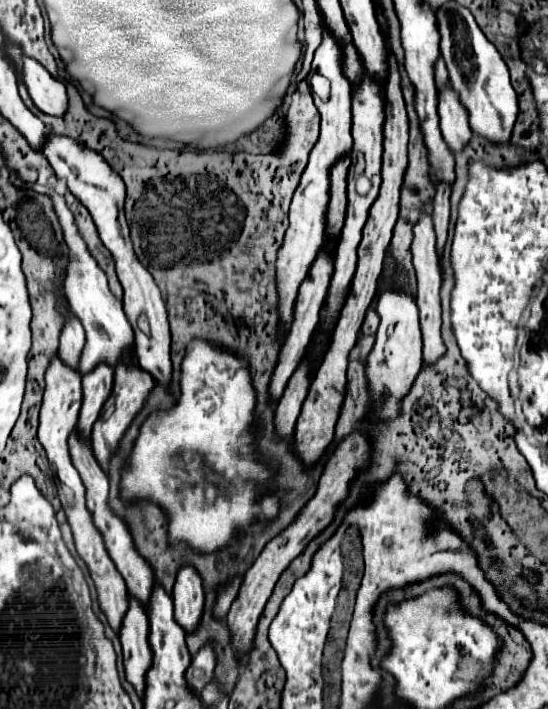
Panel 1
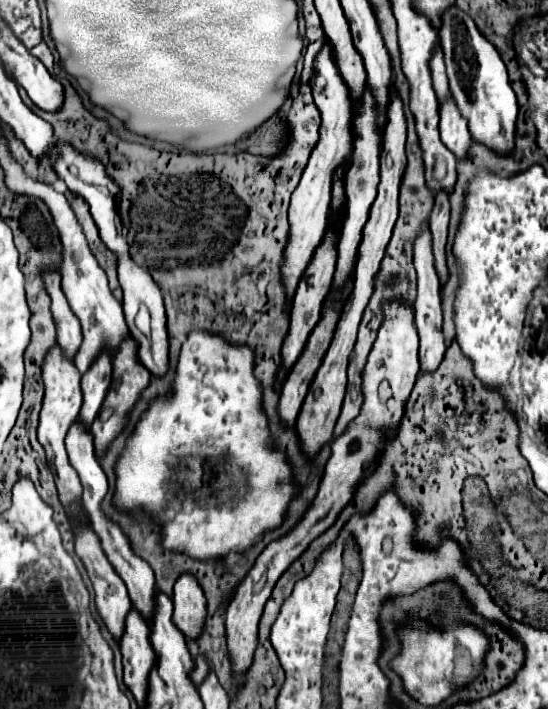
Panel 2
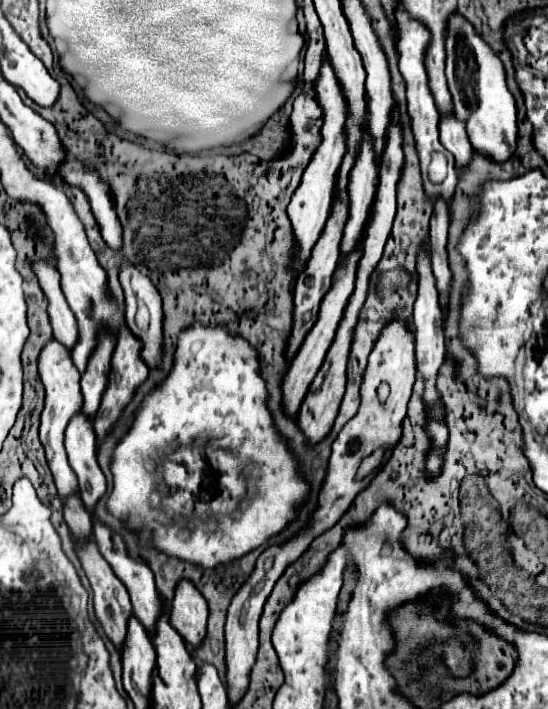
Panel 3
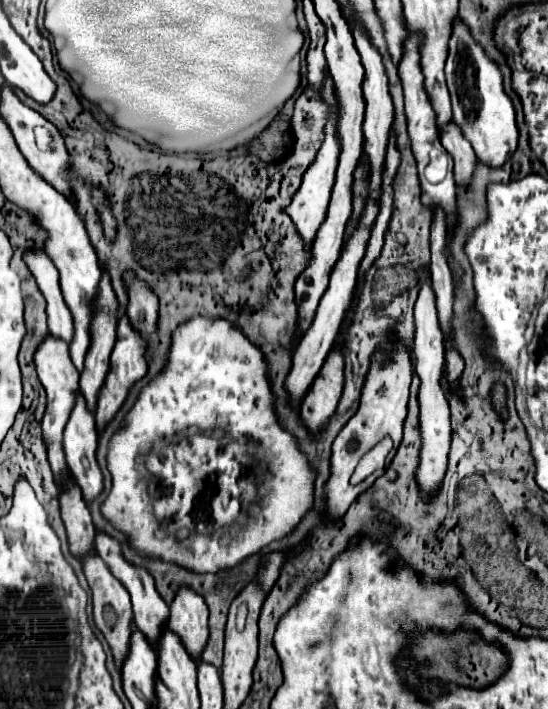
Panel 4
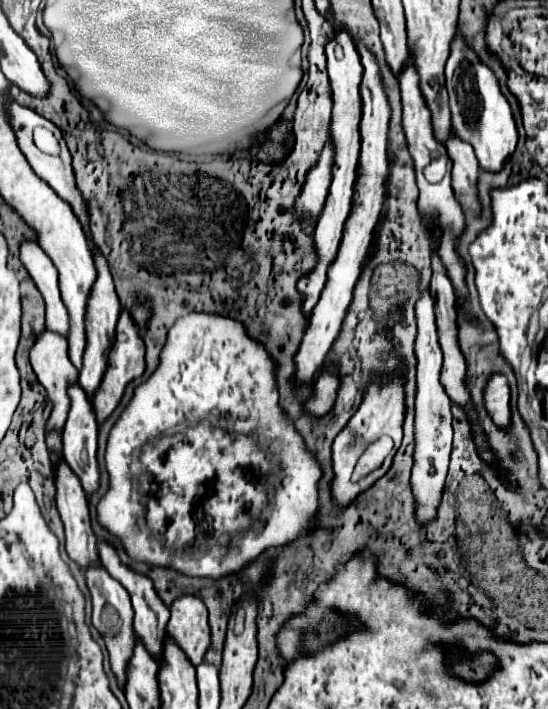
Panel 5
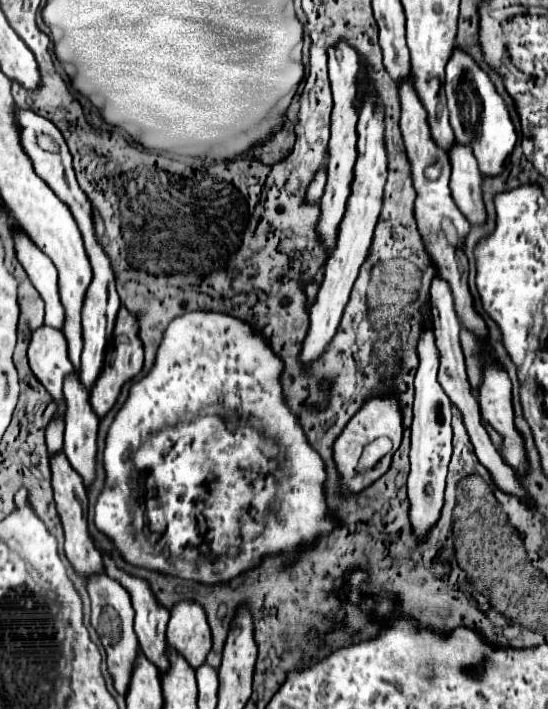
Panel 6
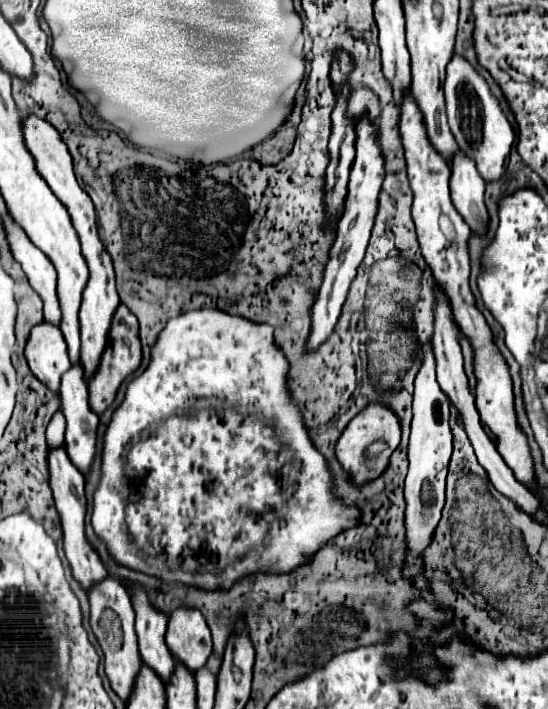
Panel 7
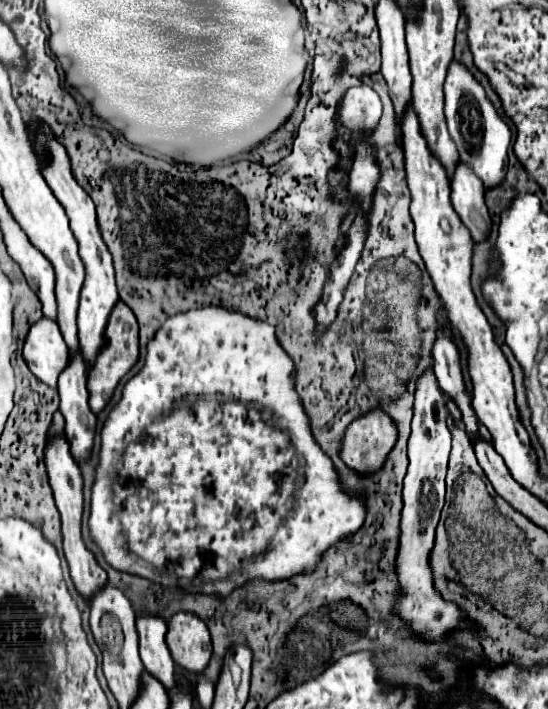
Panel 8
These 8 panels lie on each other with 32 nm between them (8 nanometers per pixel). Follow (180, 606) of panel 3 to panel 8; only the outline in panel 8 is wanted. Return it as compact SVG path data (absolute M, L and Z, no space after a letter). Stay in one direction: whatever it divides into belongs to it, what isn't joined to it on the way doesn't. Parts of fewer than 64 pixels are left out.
M176 614L168 622L166 644L172 652L172 660L176 662L176 666L194 674L204 672L212 658L210 632L198 616Z

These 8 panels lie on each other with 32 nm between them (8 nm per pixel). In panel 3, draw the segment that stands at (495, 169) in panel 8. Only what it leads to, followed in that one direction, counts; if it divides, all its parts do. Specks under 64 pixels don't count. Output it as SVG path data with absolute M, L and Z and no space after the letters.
M454 12L448 20L446 32L446 78L448 88L452 94L454 116L466 124L468 140L472 142L474 150L482 156L488 156L492 162L500 164L512 156L516 150L516 104L506 88L506 74L502 62L490 50L484 40L480 40L458 12Z

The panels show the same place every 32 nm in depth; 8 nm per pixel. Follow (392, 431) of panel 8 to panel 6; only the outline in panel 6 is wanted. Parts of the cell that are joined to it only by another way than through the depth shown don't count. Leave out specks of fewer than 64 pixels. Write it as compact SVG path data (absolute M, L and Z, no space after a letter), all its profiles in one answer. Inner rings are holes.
M370 398L366 400L366 404L358 410L358 414L346 424L344 432L338 436L336 444L334 444L334 460L336 460L336 466L338 466L338 472L340 472L340 480L342 480L342 490L346 494L350 492L360 492L362 488L370 486L374 480L378 480L388 468L390 468L390 460L392 460L392 454L398 450L400 446L400 440L402 440L402 416L400 416L400 410L398 410L398 402L394 398ZM380 436L388 436L392 440L392 450L380 458L380 462L376 464L376 468L372 470L364 470L364 472L358 472L358 460L362 456L362 450L364 446L368 446L370 442L374 442L376 438Z

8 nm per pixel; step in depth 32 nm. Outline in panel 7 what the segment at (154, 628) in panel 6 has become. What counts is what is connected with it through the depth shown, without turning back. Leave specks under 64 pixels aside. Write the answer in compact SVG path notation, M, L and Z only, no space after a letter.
M134 586L132 604L136 610L136 634L140 642L142 662L148 668L152 668L164 684L168 684L176 664L164 642L168 616L160 616L160 612L152 612L152 608L148 608L148 598L136 586Z

